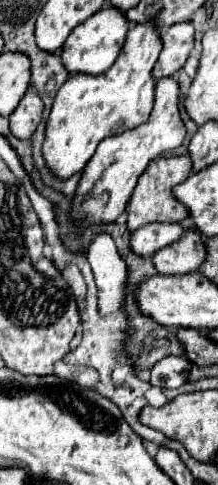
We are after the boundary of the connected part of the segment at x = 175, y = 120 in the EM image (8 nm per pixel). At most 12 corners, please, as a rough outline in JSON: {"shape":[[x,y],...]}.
{"shape":[[161,78],[145,124],[105,138],[71,218],[113,222],[151,160],[183,144],[179,82]]}

